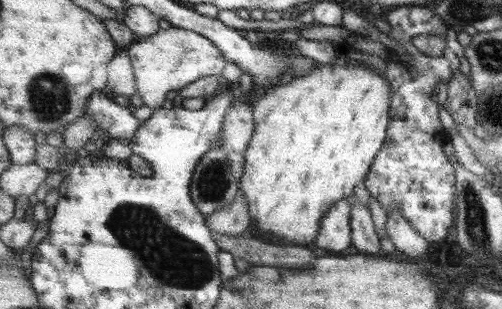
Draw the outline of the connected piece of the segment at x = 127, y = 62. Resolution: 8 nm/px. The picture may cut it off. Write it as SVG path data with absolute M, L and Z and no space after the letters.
M122 49L107 65L107 80L102 93L109 98L119 95L133 98L138 95L136 74L127 49Z

